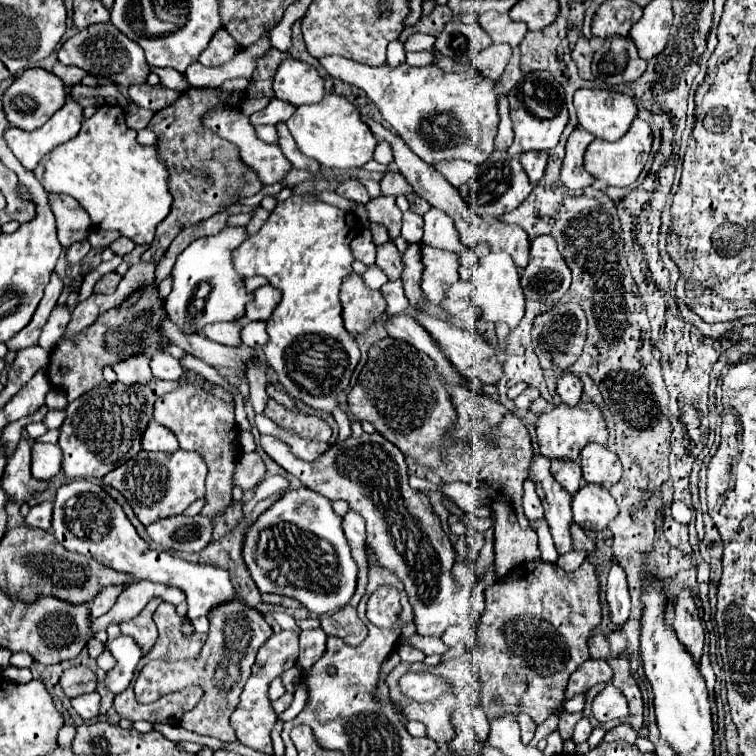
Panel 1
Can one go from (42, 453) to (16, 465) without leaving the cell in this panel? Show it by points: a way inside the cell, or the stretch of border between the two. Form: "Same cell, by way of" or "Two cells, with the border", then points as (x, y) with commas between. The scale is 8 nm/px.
Two cells, with the border (36, 441), (32, 447), (31, 474), (37, 480), (48, 482)

